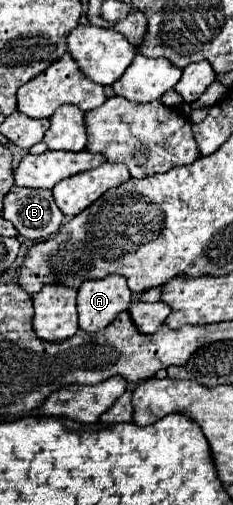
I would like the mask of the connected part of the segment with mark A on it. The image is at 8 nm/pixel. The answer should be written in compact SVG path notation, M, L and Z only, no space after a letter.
M118 274L102 280L86 280L78 290L80 328L84 332L106 328L120 312L128 310L130 294L126 278Z

